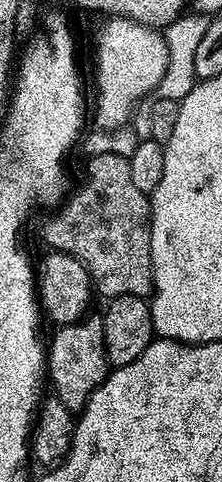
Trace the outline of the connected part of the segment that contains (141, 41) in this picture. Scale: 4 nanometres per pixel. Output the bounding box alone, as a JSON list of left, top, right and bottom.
[93,17,168,130]

